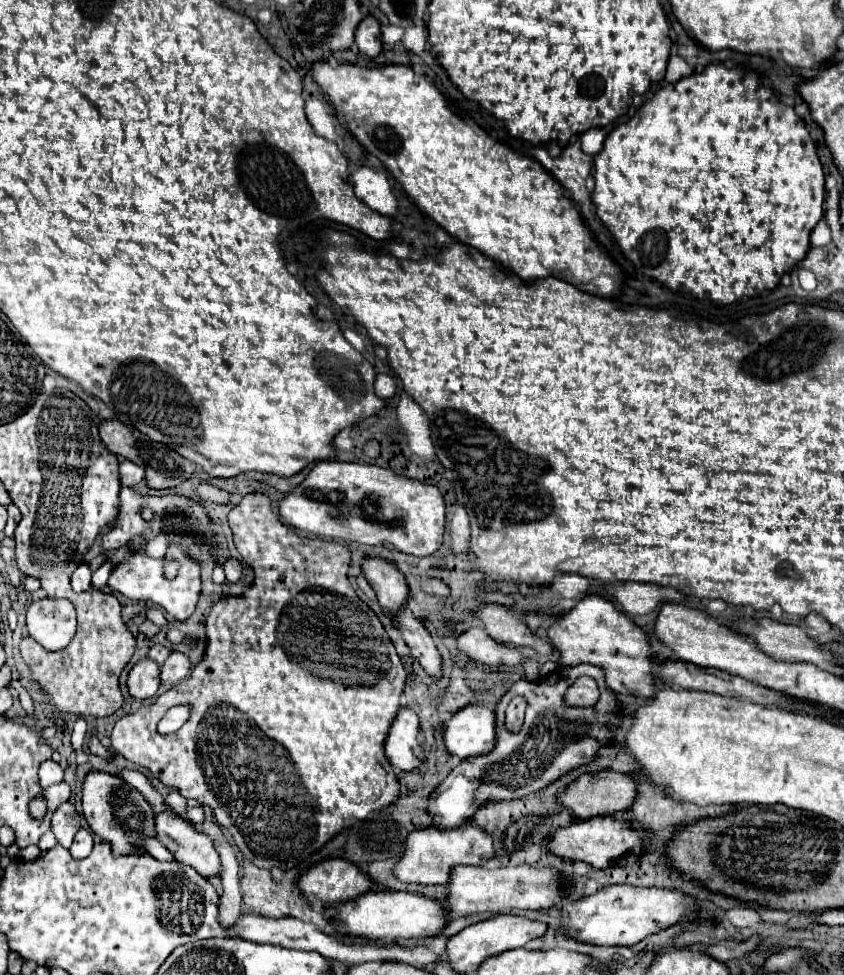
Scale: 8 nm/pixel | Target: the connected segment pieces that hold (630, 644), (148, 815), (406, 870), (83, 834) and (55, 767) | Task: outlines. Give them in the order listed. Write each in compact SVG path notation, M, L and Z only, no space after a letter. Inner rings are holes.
M588 595L578 601L578 605L570 611L564 611L562 615L556 617L556 623L550 625L548 633L548 643L558 651L558 663L564 667L578 667L580 663L590 663L602 669L606 685L614 693L622 695L636 695L636 697L652 697L656 693L656 679L654 679L654 669L652 669L652 651L648 647L646 633L634 625L624 613L620 613L612 601L598 597L598 595Z
M90 771L82 785L82 809L84 817L94 833L98 833L104 841L110 841L114 847L114 855L124 853L144 853L144 837L154 837L154 813L150 803L122 777Z
M458 827L458 829L416 829L408 833L404 851L394 865L394 875L402 883L418 883L418 885L440 885L448 881L452 867L456 865L484 865L494 855L492 839L478 827Z
M80 829L80 831L76 833L76 837L74 837L74 843L72 843L72 847L70 847L70 853L72 853L74 859L84 859L86 855L90 855L92 845L94 845L92 833L90 833L88 829Z
M46 759L42 761L40 765L40 783L42 787L48 787L48 785L54 785L54 783L60 783L62 781L62 769L58 763L54 763L52 759Z

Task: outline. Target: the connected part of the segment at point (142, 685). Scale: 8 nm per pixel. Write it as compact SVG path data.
M140 659L128 673L128 693L134 699L148 699L160 687L160 665L152 659Z

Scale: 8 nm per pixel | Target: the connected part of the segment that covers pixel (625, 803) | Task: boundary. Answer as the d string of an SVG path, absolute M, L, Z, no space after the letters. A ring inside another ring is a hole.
M598 771L586 773L580 779L572 781L560 795L558 803L566 807L578 821L598 817L598 815L612 815L616 811L626 811L636 797L636 785L630 775L616 773L616 771Z

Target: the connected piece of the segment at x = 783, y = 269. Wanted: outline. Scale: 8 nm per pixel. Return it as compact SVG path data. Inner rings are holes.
M708 65L702 73L692 73L676 83L662 85L628 123L618 125L608 133L604 149L594 157L594 181L596 187L592 191L592 201L598 207L598 217L612 231L620 249L638 271L668 285L672 291L686 291L698 299L712 299L722 305L734 303L740 297L754 297L764 289L776 287L780 277L806 257L810 249L810 231L824 217L824 173L810 133L794 109L780 103L772 89L762 83L758 71L746 73L740 67L728 69L724 65Z

